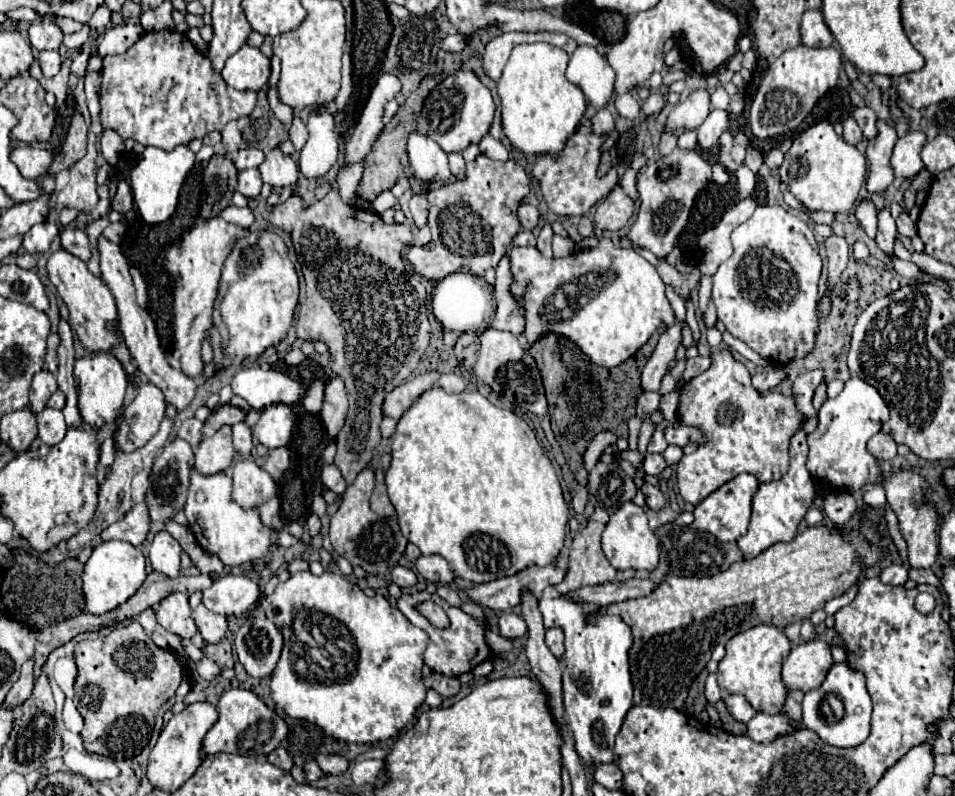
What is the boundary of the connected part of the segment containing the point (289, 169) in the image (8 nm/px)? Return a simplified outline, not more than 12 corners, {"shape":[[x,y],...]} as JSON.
{"shape":[[280,148],[260,164],[262,180],[274,188],[294,186],[296,162]]}

